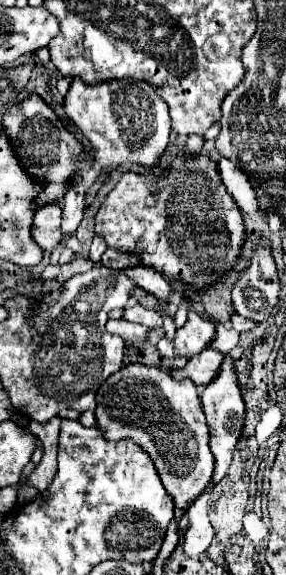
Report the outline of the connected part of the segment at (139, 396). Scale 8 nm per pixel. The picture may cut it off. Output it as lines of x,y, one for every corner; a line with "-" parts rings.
143,363
125,365
123,369
119,369
115,375
107,379
107,395
97,393
95,417
97,417
97,429
101,429
109,441
131,439
149,453
165,491
173,497
175,507
179,511
187,509
209,485
211,475
213,475
213,455
209,451
209,431
207,431
205,415
201,409
201,401
195,391
195,383
191,383
189,379
177,381
167,371
149,367

